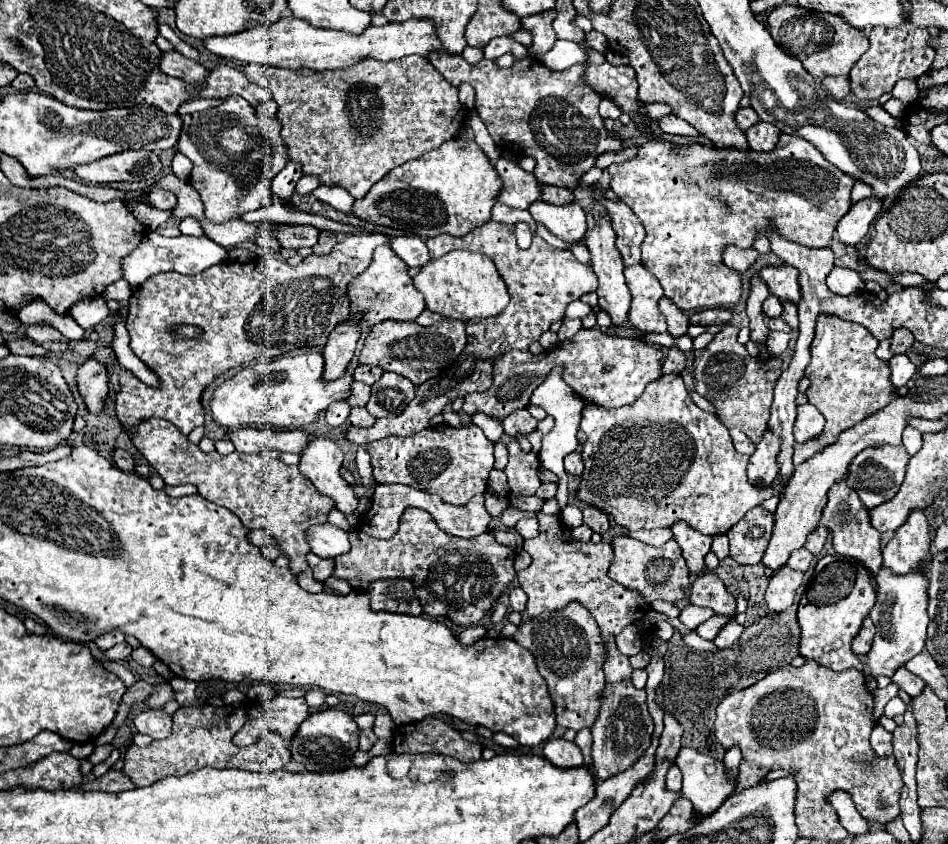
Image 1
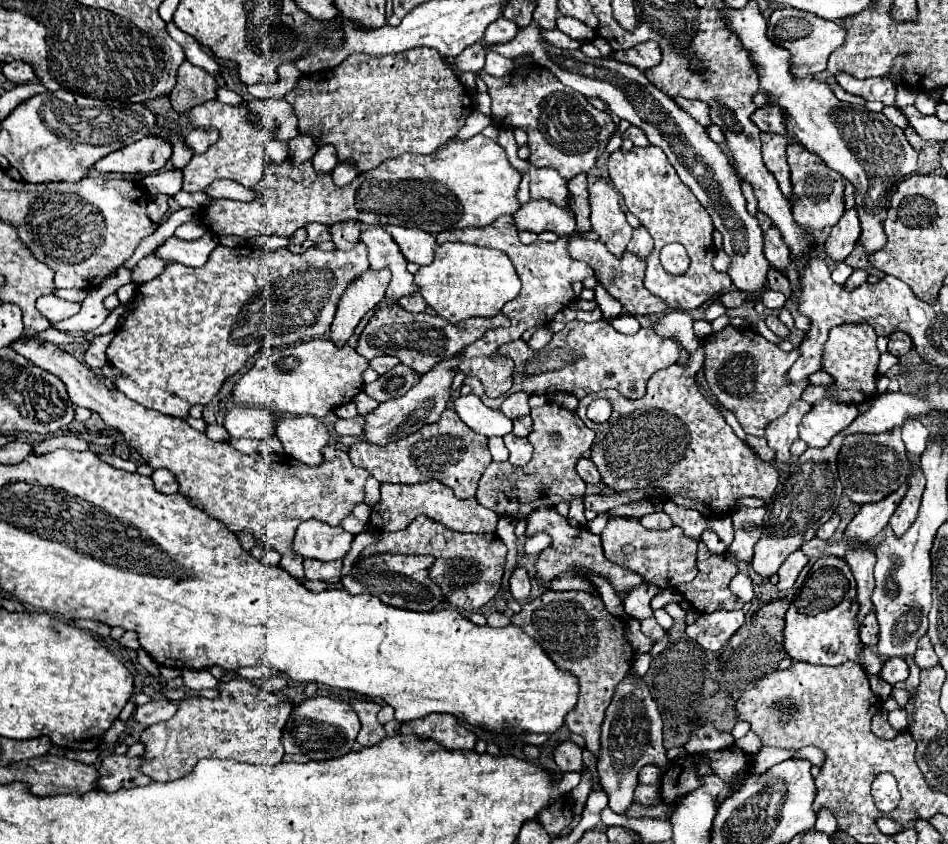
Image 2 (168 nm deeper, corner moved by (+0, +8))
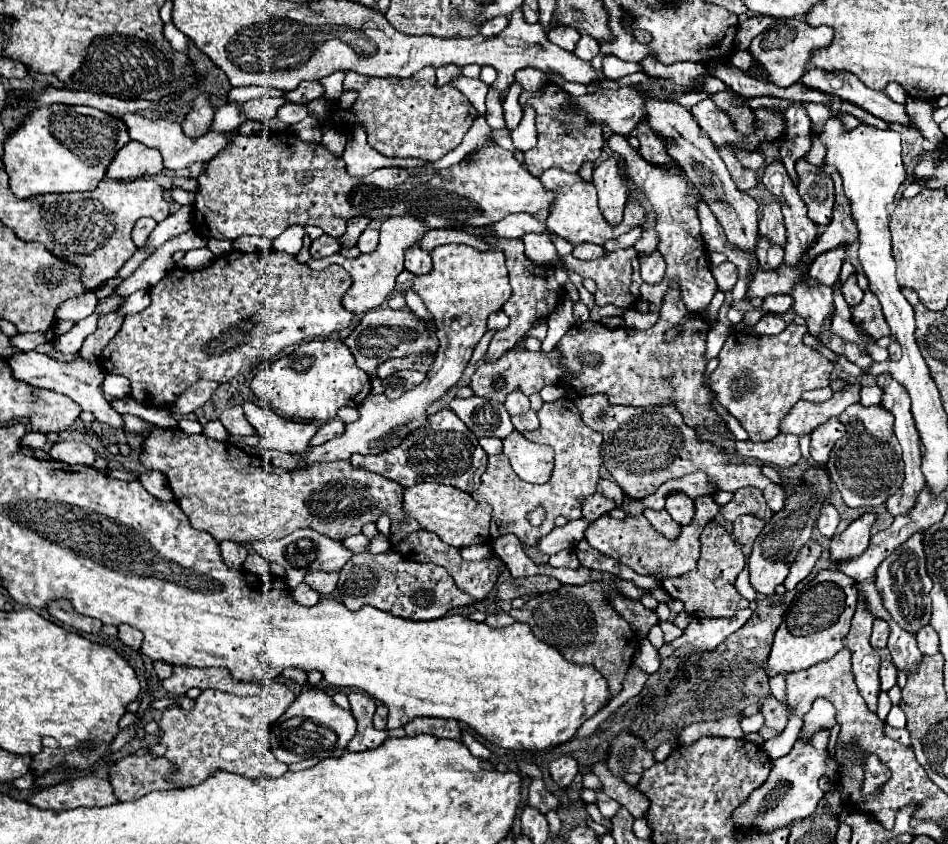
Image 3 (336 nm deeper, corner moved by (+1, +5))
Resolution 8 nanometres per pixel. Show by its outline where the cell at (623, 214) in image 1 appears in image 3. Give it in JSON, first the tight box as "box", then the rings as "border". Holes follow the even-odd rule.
{"box":[639,251,665,283],"border":[[[653,251],[653,253],[643,253],[639,255],[639,265],[641,265],[641,275],[643,281],[647,283],[659,283],[665,273],[665,259]]]}

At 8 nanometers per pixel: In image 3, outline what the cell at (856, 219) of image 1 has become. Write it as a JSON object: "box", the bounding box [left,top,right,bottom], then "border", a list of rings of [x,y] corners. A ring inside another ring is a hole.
{"box":[809,245,847,285],"border":[[[839,245],[835,249],[829,249],[821,255],[815,257],[815,261],[811,263],[811,269],[809,269],[809,277],[815,277],[819,279],[823,285],[835,285],[837,277],[839,277],[839,271],[841,271],[841,265],[843,265],[843,259],[845,259],[845,251],[847,247]]]}

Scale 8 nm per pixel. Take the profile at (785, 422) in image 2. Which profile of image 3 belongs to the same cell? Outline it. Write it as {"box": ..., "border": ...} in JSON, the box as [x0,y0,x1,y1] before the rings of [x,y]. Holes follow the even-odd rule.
{"box":[781,385,861,435],"border":[[[849,385],[845,391],[833,393],[833,397],[825,403],[809,403],[799,401],[785,419],[781,419],[781,433],[793,433],[793,435],[807,435],[821,423],[825,423],[829,417],[835,417],[845,411],[845,407],[859,401],[859,389],[861,385]]]}

